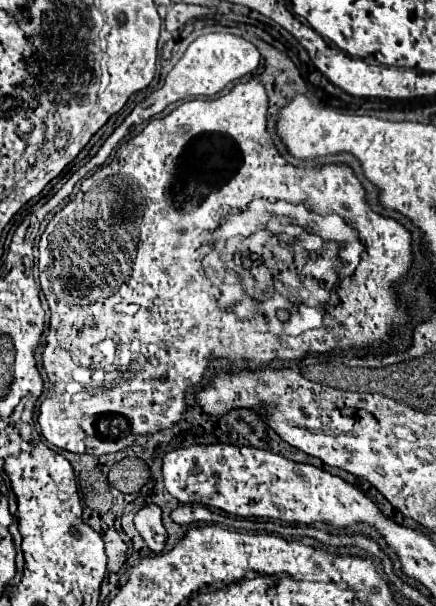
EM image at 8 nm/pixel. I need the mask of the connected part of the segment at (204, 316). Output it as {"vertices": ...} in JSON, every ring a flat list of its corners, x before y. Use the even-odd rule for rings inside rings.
{"vertices":[[252,78,248,82,238,82,228,94,220,96,220,98,198,98,198,100,188,100,182,102,180,106,176,106,170,114,162,116,162,118,154,118,146,124,146,128,134,136,132,140,124,142,112,160,116,160,116,172,112,172,110,166,102,166,100,170,94,172,94,176,86,178,80,184,80,190,76,194,76,198,72,202,68,202,62,210,58,210,52,220,48,222,42,238,39,240,39,283,41,286,48,304,50,304,50,326,48,326,48,336,46,336,46,348,44,348,44,370,48,374,50,380,50,390,46,392,42,404,40,404,40,416,38,416,38,424,42,430,42,436,58,448,64,448,68,452,76,452,76,454,92,454,92,456,102,456,102,454,114,454,120,452,128,446,132,446,138,436,146,436,146,434,154,434,166,428,172,428,176,422,182,420,184,412,186,412,186,392,192,386,198,386,204,378,204,372,208,370,208,364,212,360,228,360,230,364,242,364,242,362,272,362,272,360,298,360,308,354,325,354,333,350,350,350,350,348,366,348,366,346,382,346,388,338,396,336,396,330,406,326,410,322,410,314,406,312,404,302,400,300,400,296,396,294,396,284,408,276,408,272,412,270,414,264,414,256,412,256,412,234,406,226,402,226,398,220,390,218,390,216,382,216,378,212,372,210,372,206,366,200,366,190,362,186,362,182,358,180,358,176,354,174,354,170,348,164,322,164,318,168,300,168,294,166,290,162,284,160,284,156,278,152,278,148,274,146,268,130,266,130,266,116,268,116,268,92,266,86,258,80],[252,198,268,198,270,202,274,200,290,200,290,202,306,202,310,206,312,212,316,214,330,214,330,212,338,212,348,224,356,226,360,232,360,240,368,246,368,252,362,254,362,262,356,268,352,278,344,278,340,280,340,300,342,304,336,308,330,308,326,318,324,318,324,326,320,330,308,330,297,336,274,336,266,330,264,318,256,316,258,324,250,326,244,320,238,320,232,312,222,314,220,306,218,306,218,298,220,292,210,284,210,280,202,274,200,270,200,254,196,252,196,248,202,244,202,232,204,230,214,230,218,228,220,220,224,214,230,212,238,212,244,210],[118,306,138,306,138,312,134,314,122,314,116,312,114,308]]}

